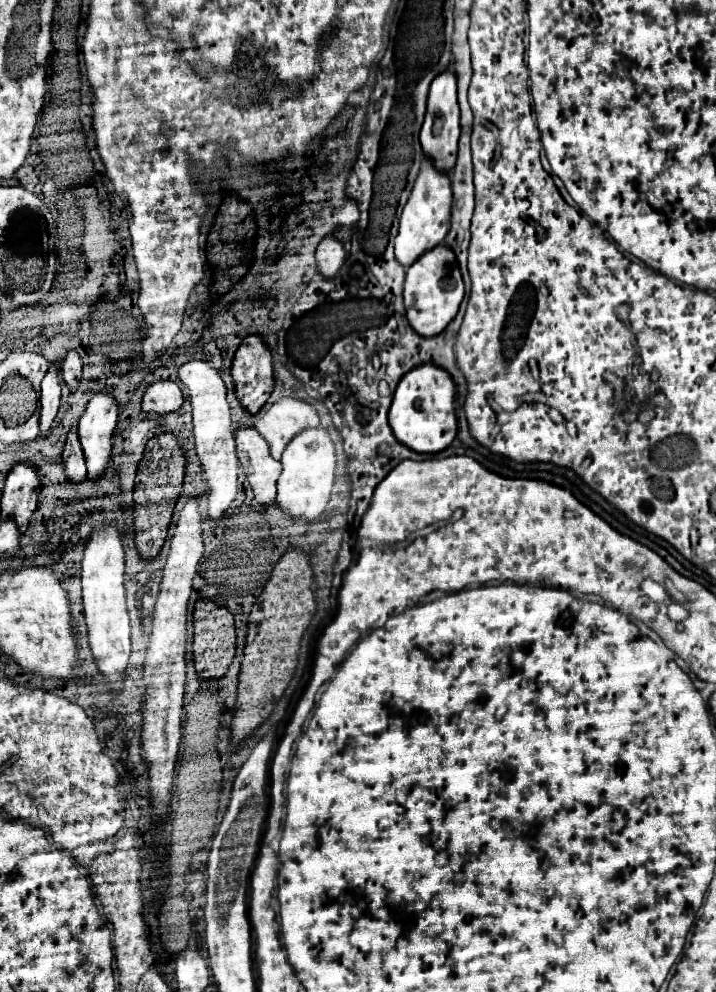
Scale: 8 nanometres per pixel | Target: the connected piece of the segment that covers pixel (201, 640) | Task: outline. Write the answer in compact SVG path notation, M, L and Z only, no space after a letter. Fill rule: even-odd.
M202 599L194 607L194 641L192 641L192 657L194 657L194 667L200 679L220 679L236 651L236 627L234 627L234 617L226 607L220 607L208 599Z

